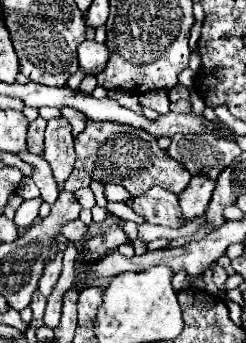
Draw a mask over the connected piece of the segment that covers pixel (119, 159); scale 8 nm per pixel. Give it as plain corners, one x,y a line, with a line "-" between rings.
86,120
86,130
76,138
76,166
66,180
64,190
76,192
90,186
92,180
100,180
102,184
120,184
136,198
152,186
180,194
190,182
190,172
164,150
160,150
156,138
144,130
116,122

